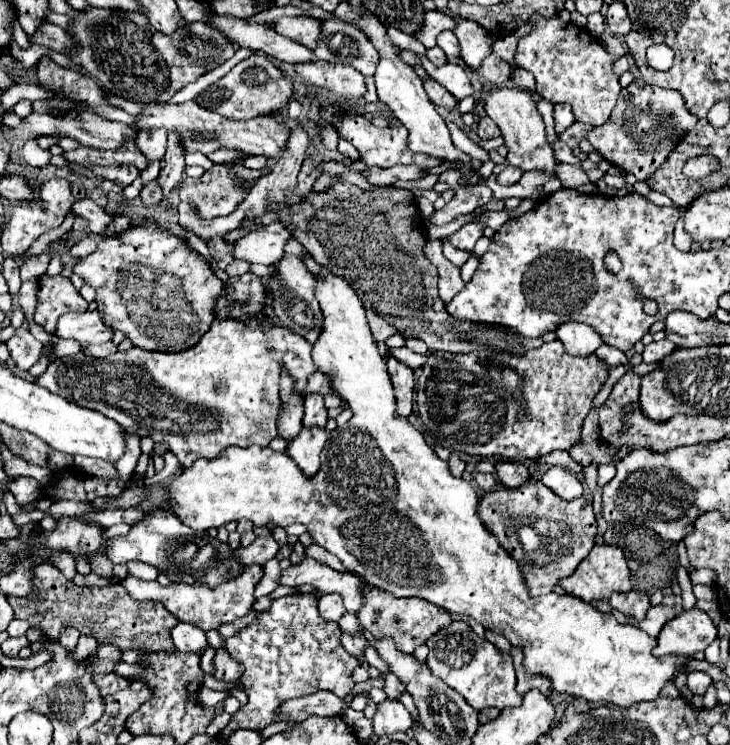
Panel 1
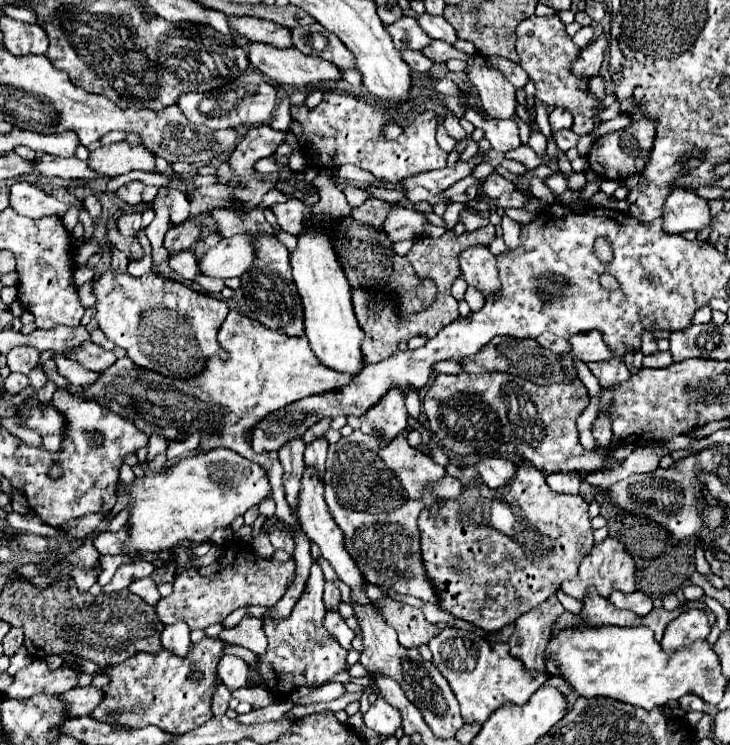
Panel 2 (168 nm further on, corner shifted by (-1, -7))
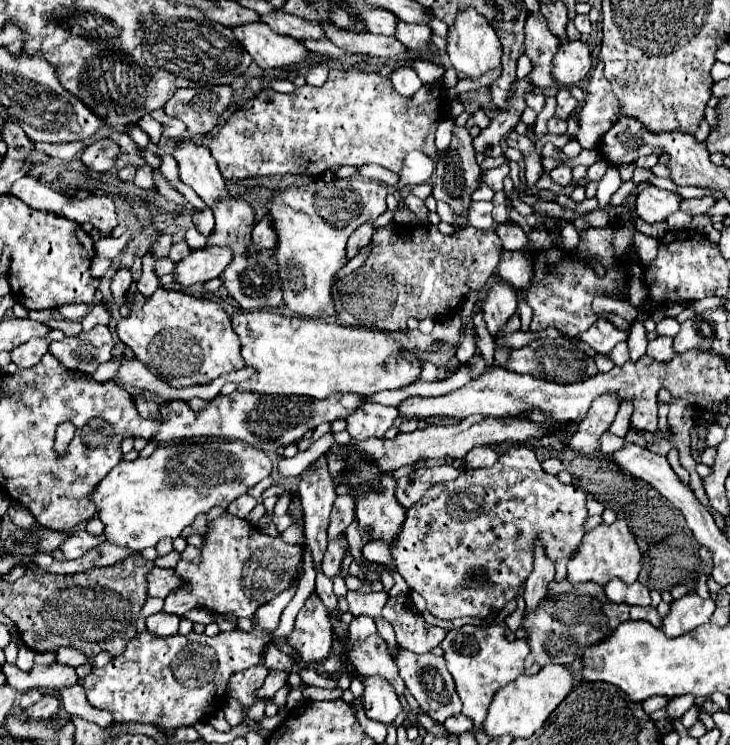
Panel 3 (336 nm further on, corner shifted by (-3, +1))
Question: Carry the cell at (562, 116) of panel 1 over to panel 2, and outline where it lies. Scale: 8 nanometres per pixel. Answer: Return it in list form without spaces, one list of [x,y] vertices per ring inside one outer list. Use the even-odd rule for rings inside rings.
[[[553,109],[551,115],[549,115],[549,123],[551,123],[551,129],[553,129],[553,131],[571,129],[571,127],[573,127],[573,117],[571,117],[571,113],[567,113],[565,109]]]

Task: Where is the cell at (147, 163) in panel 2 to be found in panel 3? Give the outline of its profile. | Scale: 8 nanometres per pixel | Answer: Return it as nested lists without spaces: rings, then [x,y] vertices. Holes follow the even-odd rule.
[[[105,137],[87,145],[85,151],[81,153],[81,161],[87,165],[89,171],[105,173],[115,167],[115,161],[119,159],[119,155],[121,155],[121,147],[113,139]]]

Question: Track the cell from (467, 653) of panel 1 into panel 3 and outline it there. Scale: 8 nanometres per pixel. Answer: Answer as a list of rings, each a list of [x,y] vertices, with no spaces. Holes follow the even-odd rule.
[[[463,625],[461,629],[453,629],[441,641],[441,649],[447,661],[447,669],[455,679],[457,693],[463,701],[463,715],[473,719],[475,727],[481,727],[487,715],[487,707],[501,687],[513,683],[519,675],[535,675],[537,671],[541,671],[539,665],[533,665],[529,669],[525,667],[525,659],[529,655],[527,641],[525,639],[507,641],[503,635],[503,627],[499,625],[489,627]]]

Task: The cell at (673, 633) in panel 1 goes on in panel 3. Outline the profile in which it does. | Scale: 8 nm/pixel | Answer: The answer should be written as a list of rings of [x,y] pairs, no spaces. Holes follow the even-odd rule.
[[[687,593],[685,597],[671,603],[669,615],[663,619],[663,633],[667,637],[679,637],[683,633],[689,633],[699,625],[709,623],[713,611],[713,599],[701,599],[695,593]]]

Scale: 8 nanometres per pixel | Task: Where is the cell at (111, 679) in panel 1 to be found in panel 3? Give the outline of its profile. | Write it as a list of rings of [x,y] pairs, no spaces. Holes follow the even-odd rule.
[[[47,693],[47,695],[43,695],[43,699],[39,703],[31,705],[29,709],[25,709],[25,713],[29,713],[29,717],[49,719],[49,717],[57,715],[59,707],[61,707],[61,699],[57,697],[57,693]]]

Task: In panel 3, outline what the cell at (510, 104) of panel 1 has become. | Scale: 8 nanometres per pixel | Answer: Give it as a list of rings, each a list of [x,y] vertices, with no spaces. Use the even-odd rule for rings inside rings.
[[[465,9],[457,15],[457,21],[453,27],[449,27],[449,37],[447,37],[447,55],[455,71],[469,75],[483,77],[485,73],[493,69],[501,69],[501,57],[503,57],[503,45],[501,39],[497,37],[495,29],[487,23],[487,19],[477,13],[475,9]]]

